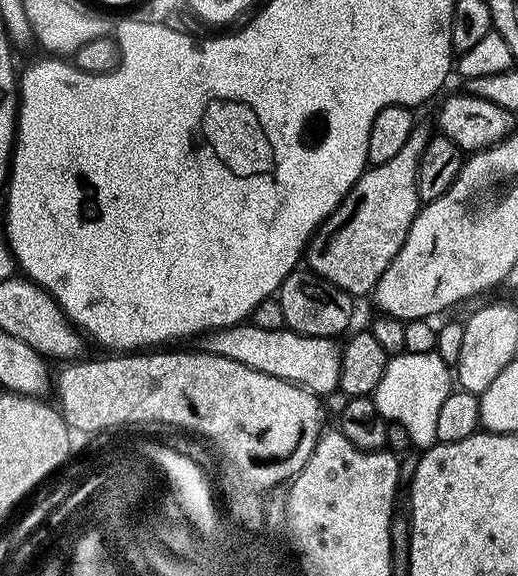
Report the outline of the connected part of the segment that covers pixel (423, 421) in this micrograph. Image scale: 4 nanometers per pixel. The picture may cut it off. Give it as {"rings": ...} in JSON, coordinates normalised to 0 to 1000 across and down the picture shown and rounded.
{"rings":[[[844,611],[793,613],[761,616],[749,627],[736,663],[722,677],[720,693],[739,727],[755,736],[764,733],[793,759],[797,773],[822,778],[844,766],[844,722],[851,717],[851,701],[859,701],[871,686],[875,642]]]}

